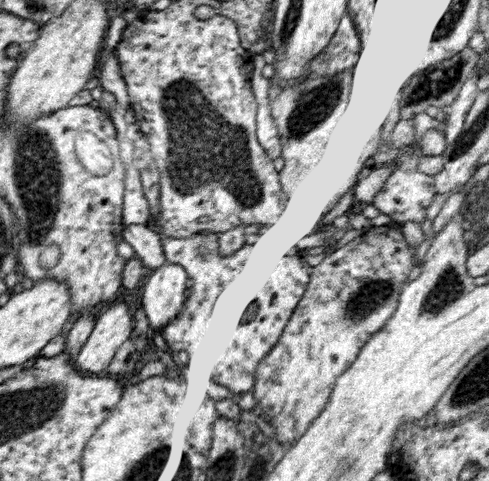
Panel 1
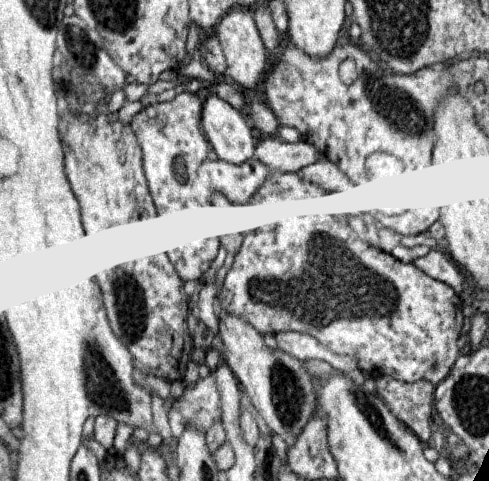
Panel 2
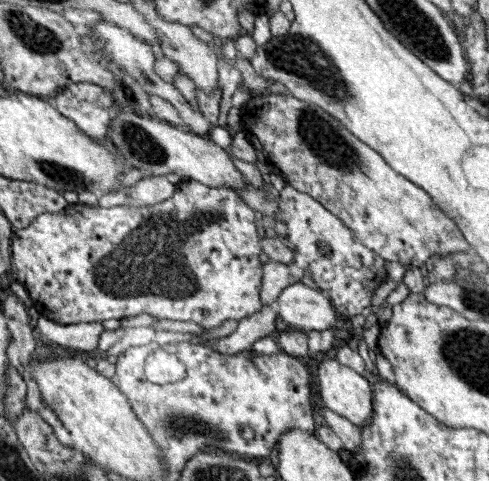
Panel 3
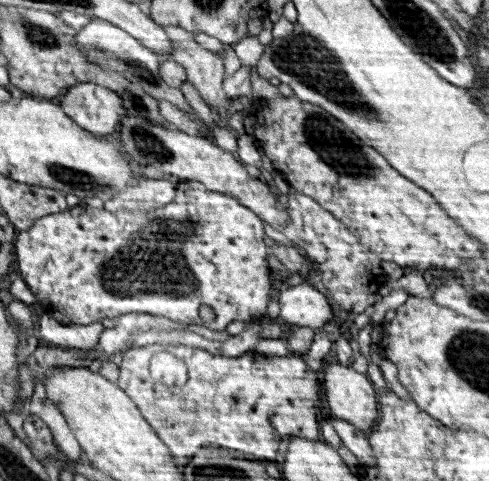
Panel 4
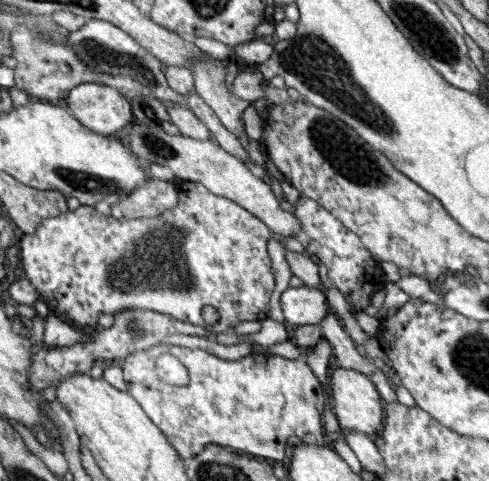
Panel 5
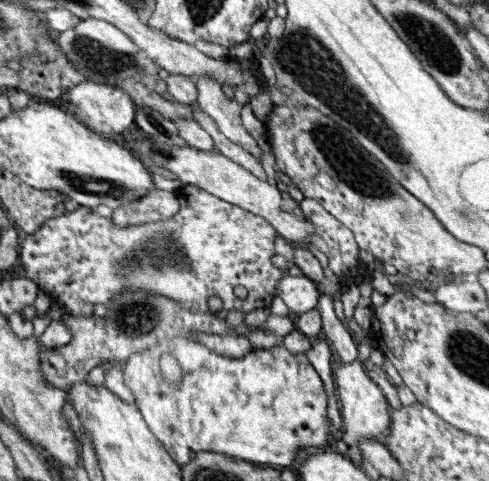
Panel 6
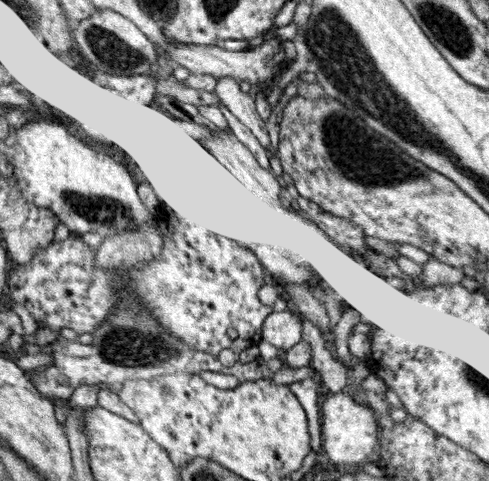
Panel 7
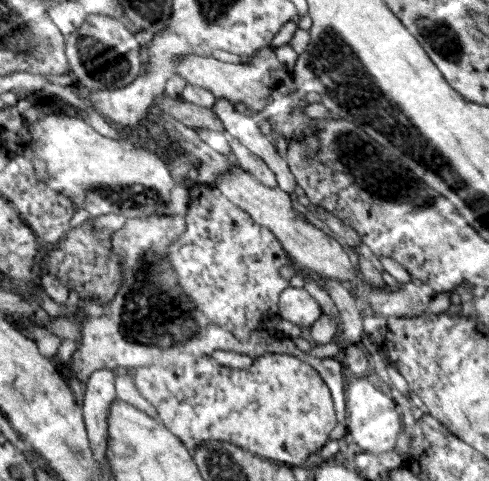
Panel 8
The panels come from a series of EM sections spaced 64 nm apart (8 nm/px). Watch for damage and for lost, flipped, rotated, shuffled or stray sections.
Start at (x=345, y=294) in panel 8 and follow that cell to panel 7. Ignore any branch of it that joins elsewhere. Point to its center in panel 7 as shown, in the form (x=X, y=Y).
(x=315, y=310)

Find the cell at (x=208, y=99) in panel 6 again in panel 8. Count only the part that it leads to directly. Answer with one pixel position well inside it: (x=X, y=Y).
(x=244, y=126)

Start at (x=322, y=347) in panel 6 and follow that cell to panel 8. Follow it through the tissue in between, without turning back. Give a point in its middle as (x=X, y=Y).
(x=151, y=323)

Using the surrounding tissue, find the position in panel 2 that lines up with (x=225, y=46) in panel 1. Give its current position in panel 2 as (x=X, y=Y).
(x=399, y=364)

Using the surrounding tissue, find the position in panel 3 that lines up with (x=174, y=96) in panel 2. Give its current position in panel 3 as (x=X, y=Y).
(x=364, y=305)

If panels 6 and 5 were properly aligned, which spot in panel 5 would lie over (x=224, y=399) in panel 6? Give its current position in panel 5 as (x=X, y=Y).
(x=228, y=396)

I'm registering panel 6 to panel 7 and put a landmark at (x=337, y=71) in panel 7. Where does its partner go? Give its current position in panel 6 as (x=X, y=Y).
(x=322, y=89)

